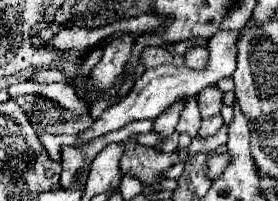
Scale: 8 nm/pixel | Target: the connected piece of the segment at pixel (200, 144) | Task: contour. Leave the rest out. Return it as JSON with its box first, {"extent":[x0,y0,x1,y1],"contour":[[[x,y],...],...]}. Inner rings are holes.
{"extent":[187,124,227,158],"contour":[[[223,124],[223,128],[221,128],[215,136],[193,140],[191,146],[189,146],[189,150],[187,150],[187,156],[189,156],[189,158],[195,158],[199,152],[209,154],[209,152],[213,152],[217,146],[221,146],[221,144],[227,144],[227,126],[225,126],[225,124]]]}

